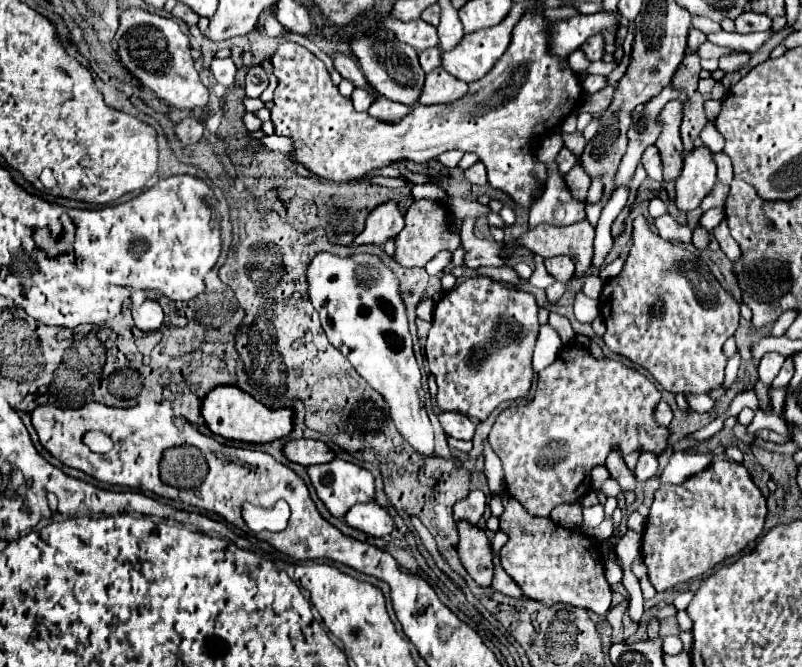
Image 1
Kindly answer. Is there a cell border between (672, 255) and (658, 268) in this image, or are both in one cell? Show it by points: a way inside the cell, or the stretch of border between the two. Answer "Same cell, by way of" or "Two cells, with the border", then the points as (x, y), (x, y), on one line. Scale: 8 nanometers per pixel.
Same cell, by way of (667, 264)

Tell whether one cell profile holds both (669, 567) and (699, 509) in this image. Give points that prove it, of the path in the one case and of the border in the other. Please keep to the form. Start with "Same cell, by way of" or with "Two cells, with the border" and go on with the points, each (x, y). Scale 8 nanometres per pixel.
Same cell, by way of (669, 558)

